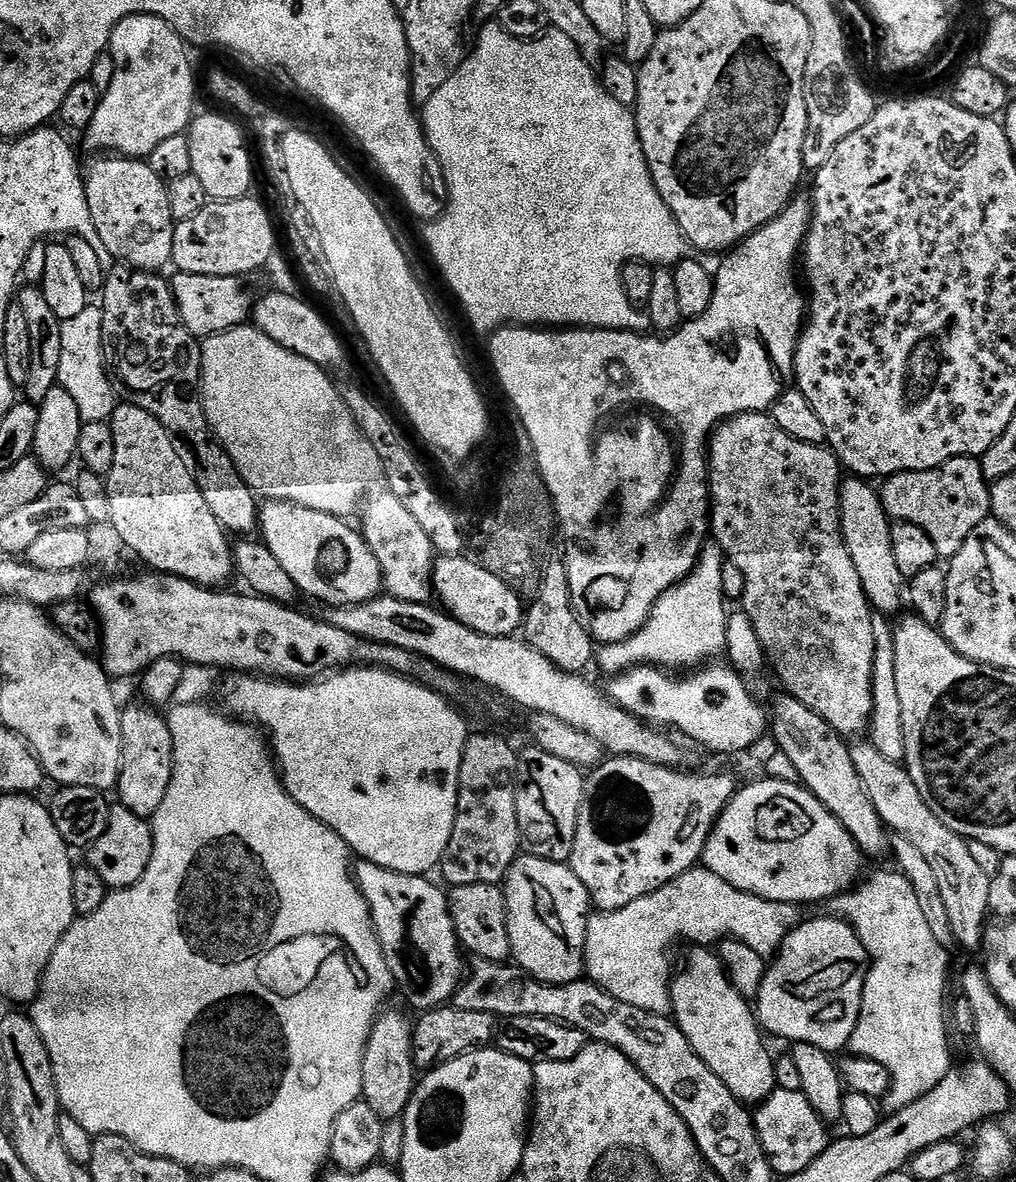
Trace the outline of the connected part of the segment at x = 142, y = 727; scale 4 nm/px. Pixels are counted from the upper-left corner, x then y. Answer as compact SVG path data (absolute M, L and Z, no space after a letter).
M147 703L132 704L120 713L122 722L122 758L120 759L120 781L114 789L120 795L119 807L151 818L162 806L166 790L170 790L170 778L174 770L174 738L170 738L167 719Z

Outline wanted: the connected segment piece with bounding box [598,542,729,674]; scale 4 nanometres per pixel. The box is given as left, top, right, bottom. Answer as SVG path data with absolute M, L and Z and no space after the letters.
M715 542L705 543L700 557L696 559L692 573L660 595L658 602L652 607L648 621L630 639L617 644L605 644L599 649L598 664L600 660L601 670L608 672L607 674L627 672L633 666L659 666L664 670L676 670L672 668L692 670L697 666L707 665L711 661L708 660L711 656L721 655L726 646L726 622L729 618L729 613L724 612L726 601L722 594L722 566L725 562L725 554Z

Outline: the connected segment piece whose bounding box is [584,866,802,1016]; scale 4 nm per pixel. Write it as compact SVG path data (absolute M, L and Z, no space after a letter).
M697 866L657 892L630 902L630 906L622 906L622 910L589 915L584 970L587 979L614 998L647 1012L668 1016L672 1010L674 979L668 951L676 940L676 928L684 928L684 936L692 946L716 946L722 940L737 940L746 942L750 950L758 950L760 956L772 958L800 923L800 912L801 905L770 902L746 894L730 886L730 882L722 882L710 869Z

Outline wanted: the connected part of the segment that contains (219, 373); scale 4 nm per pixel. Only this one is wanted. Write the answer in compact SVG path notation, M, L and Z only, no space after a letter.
M255 326L231 328L228 332L219 332L216 336L207 337L202 344L200 366L202 369L202 399L208 424L217 440L224 445L224 449L230 454L234 466L240 472L240 477L249 484L257 497L263 498L265 501L281 500L287 504L297 504L310 510L322 510L326 514L341 518L351 517L351 512L355 513L363 505L369 495L368 487L375 480L379 481L382 476L378 450L374 450L374 446L370 446L370 442L354 422L352 411L348 409L341 389L338 390L332 385L332 380L328 377L331 375L325 369L282 346L278 346L278 342L266 338L266 334L259 332Z

